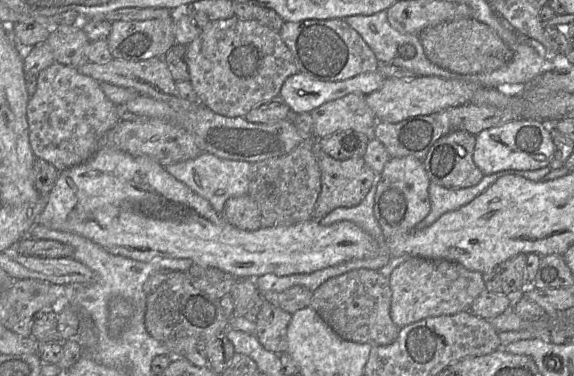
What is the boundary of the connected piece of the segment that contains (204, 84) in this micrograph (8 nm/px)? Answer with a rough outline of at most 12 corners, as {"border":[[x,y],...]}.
{"border":[[236,16],[187,45],[199,103],[245,117],[298,72],[278,32]]}

